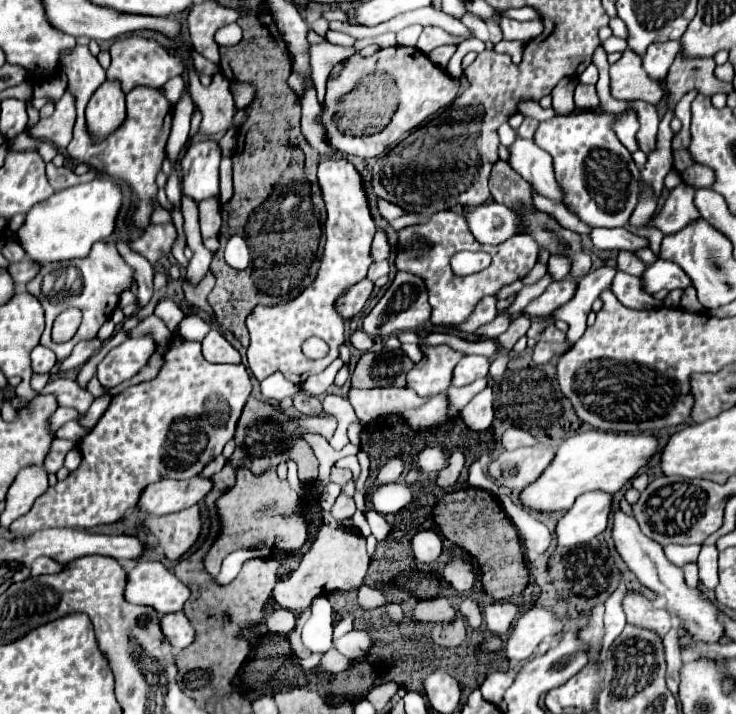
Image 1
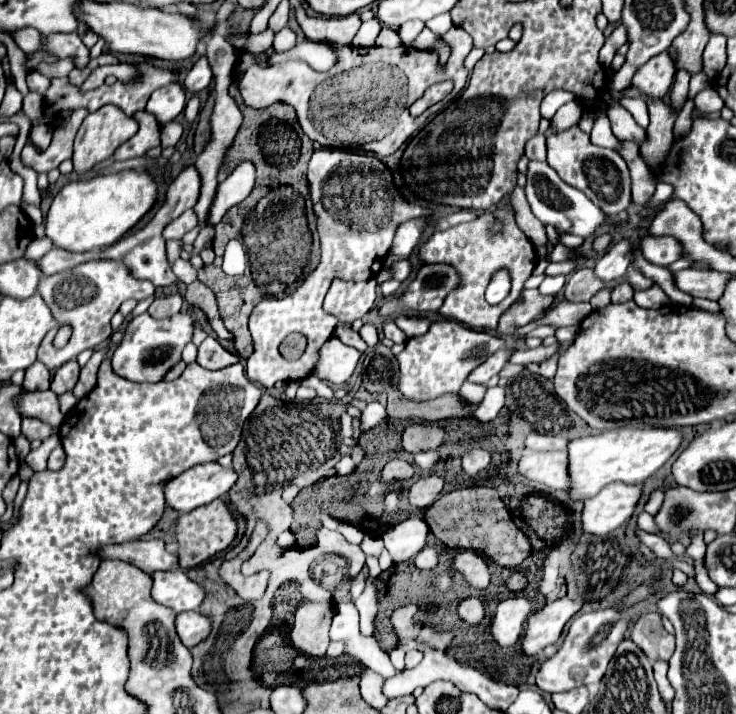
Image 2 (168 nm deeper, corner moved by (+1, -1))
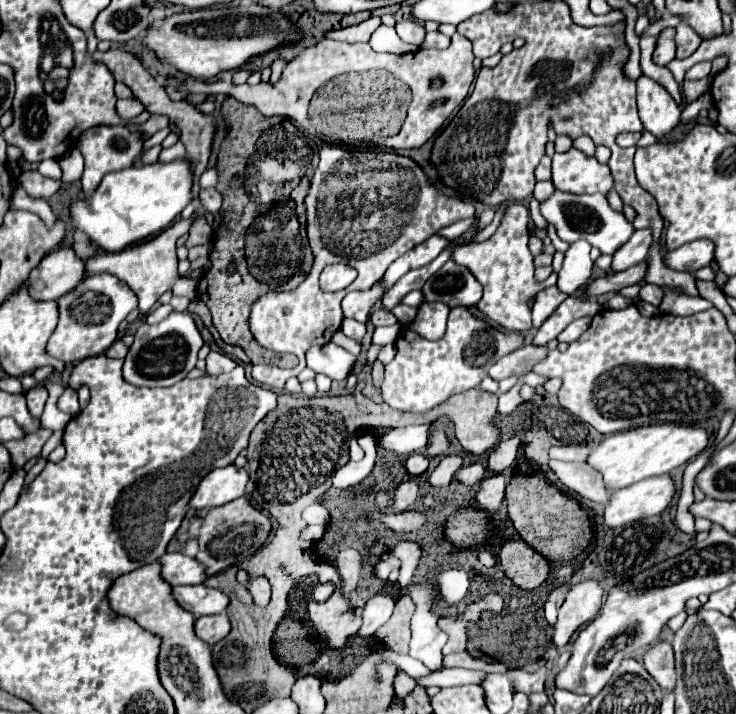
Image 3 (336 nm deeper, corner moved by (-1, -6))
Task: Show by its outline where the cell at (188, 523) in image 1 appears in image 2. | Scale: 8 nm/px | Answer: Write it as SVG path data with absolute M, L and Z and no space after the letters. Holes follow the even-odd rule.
M216 499L214 503L202 505L190 513L180 515L176 523L176 539L180 543L180 551L178 551L180 567L192 569L216 557L218 553L224 553L228 547L232 547L236 535L238 535L238 523L224 499Z

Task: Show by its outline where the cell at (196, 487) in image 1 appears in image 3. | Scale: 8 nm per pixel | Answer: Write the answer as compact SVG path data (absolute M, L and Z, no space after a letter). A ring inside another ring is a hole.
M226 466L226 468L214 468L208 472L202 482L198 484L196 492L192 494L188 506L194 510L206 510L214 506L222 506L230 500L236 500L244 496L248 484L248 470Z

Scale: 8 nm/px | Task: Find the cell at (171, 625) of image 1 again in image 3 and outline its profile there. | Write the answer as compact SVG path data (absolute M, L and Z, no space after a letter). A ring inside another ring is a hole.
M216 614L216 616L200 616L194 622L194 634L204 640L206 644L216 644L230 632L230 622L226 614Z

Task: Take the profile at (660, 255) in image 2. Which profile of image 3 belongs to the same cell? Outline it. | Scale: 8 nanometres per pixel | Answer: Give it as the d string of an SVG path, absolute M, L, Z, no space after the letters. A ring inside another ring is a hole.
M694 240L676 250L668 250L664 254L664 264L674 270L696 272L702 266L708 266L714 260L714 242L710 240Z

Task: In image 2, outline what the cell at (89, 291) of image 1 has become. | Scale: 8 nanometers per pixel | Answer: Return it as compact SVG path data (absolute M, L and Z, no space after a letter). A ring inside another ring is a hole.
M106 259L90 261L90 263L82 263L82 265L74 267L72 271L64 273L64 275L70 275L72 279L58 281L60 275L50 275L50 277L44 277L38 285L38 293L50 307L54 319L58 321L58 327L60 325L72 327L72 335L70 335L66 347L56 349L52 345L58 329L52 329L40 343L38 361L44 363L50 371L56 371L64 363L76 359L84 349L94 349L100 343L104 343L112 335L110 319L114 317L114 313L120 309L120 305L126 299L146 299L154 293L154 285L148 281L134 279L122 261L106 261Z

